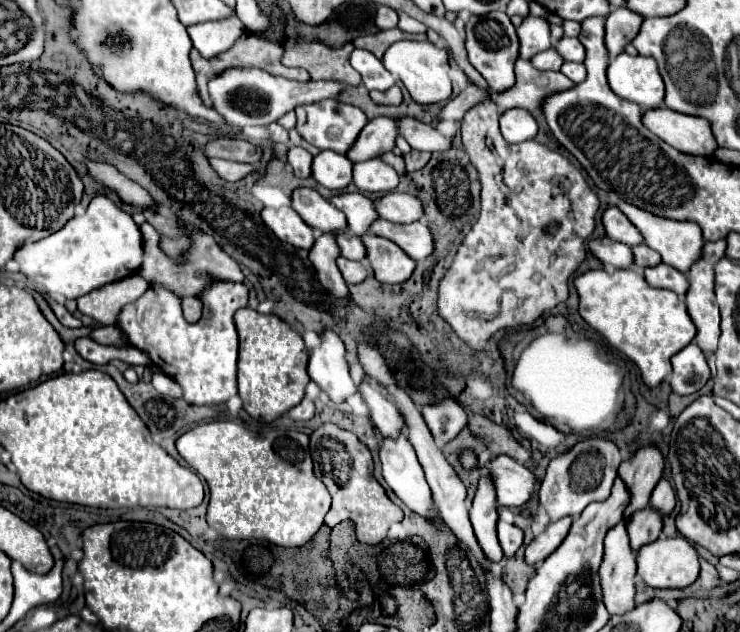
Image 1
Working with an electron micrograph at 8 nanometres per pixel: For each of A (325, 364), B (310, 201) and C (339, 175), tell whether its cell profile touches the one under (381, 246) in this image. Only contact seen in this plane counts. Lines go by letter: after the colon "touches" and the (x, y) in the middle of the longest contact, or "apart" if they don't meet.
A: apart
B: apart
C: apart

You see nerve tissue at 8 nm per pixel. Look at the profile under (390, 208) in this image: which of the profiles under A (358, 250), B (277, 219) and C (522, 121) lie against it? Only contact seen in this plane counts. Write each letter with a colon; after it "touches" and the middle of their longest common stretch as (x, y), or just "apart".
A: apart
B: apart
C: apart

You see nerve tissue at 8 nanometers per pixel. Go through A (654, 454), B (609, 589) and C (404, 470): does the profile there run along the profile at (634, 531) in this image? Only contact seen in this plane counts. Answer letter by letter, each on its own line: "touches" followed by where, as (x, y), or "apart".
A: touches (635, 512)
B: touches (628, 540)
C: apart

